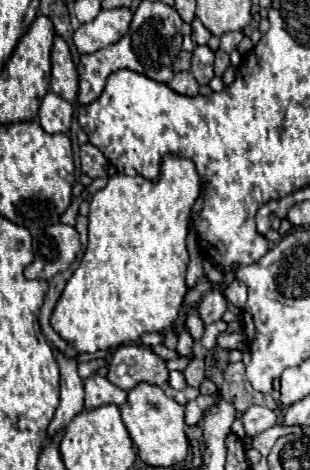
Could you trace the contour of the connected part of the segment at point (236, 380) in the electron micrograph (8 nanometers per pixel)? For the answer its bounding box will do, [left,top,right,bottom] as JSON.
[220,363,276,413]

